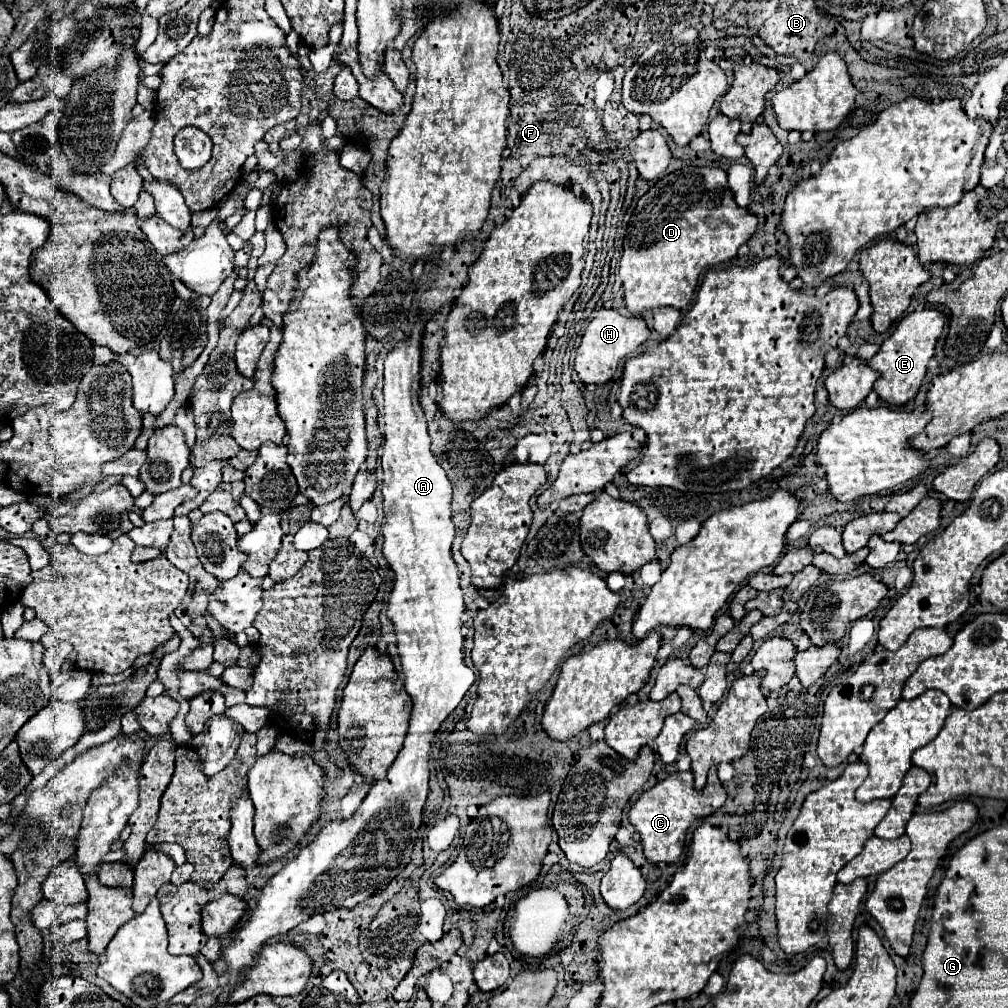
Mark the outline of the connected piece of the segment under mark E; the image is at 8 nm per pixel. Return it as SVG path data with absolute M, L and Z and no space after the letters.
M922 309L908 313L898 325L896 331L882 343L880 351L868 361L872 369L880 373L880 379L874 383L874 391L880 399L890 405L904 405L916 397L928 369L928 361L934 355L936 341L944 329L946 315L936 309Z

